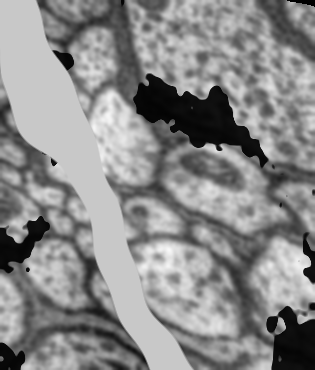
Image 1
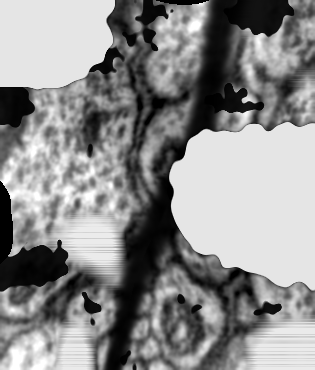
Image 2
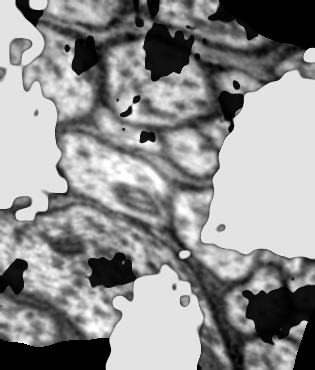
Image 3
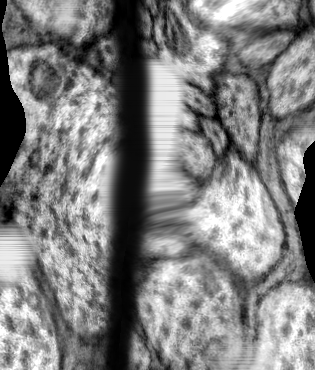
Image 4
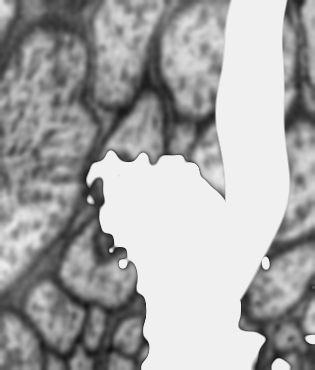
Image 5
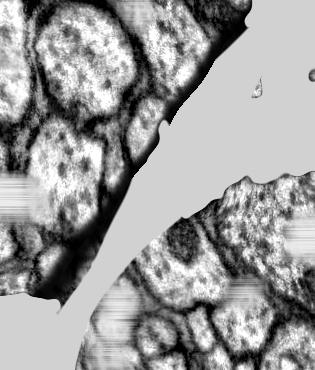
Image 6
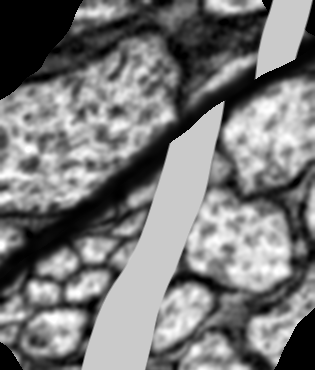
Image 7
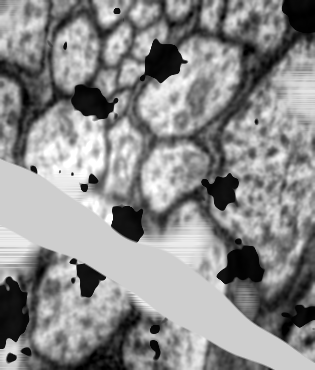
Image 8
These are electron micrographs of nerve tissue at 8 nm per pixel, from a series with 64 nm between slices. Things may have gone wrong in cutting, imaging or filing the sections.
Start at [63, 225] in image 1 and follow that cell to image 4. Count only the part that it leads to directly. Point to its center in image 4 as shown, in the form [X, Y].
[199, 100]

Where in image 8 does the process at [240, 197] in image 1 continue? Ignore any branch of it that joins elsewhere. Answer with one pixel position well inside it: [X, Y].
[171, 174]

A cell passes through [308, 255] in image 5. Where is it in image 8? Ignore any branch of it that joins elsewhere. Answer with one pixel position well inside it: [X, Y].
[74, 57]

